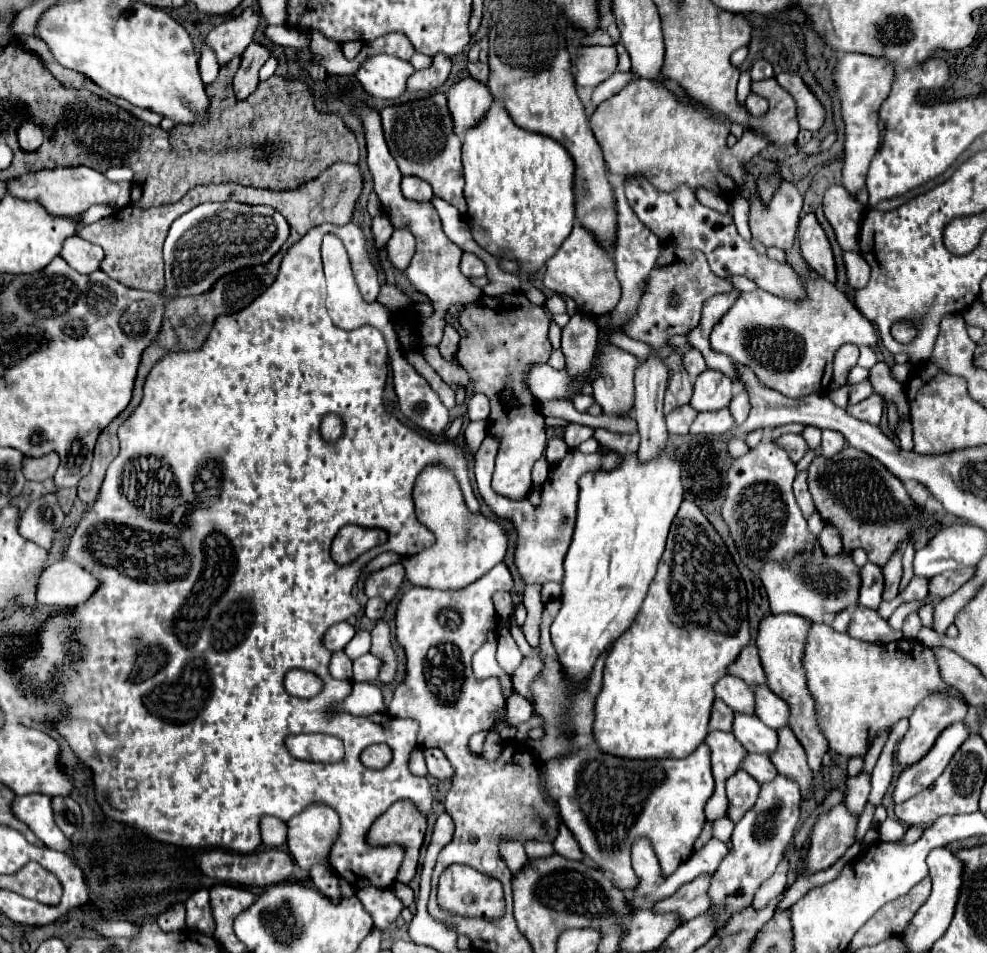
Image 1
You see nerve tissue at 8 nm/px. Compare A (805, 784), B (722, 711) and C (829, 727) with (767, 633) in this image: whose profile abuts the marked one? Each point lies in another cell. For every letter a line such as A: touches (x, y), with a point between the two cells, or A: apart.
A: touches (804, 748)
B: apart
C: touches (811, 691)

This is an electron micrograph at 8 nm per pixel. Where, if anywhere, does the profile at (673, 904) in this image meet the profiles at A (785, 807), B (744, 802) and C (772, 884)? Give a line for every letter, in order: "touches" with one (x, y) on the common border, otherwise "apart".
A: touches (708, 891)
B: apart
C: apart

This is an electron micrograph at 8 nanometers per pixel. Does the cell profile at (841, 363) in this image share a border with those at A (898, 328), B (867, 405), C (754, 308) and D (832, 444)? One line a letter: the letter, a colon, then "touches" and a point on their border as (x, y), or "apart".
A: apart
B: apart
C: touches (834, 356)
D: apart

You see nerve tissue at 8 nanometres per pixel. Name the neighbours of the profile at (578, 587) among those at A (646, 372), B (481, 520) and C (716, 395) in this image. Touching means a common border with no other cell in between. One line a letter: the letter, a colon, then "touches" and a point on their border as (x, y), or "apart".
A: touches (651, 457)
B: apart
C: apart

